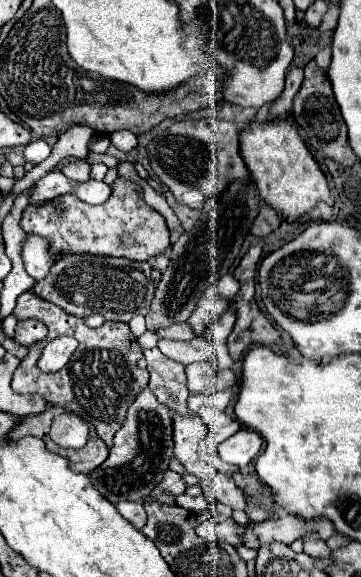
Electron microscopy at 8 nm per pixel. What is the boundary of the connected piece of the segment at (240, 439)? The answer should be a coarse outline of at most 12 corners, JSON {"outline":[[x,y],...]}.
{"outline":[[241,428],[219,444],[221,460],[247,468],[261,452],[263,438]]}

